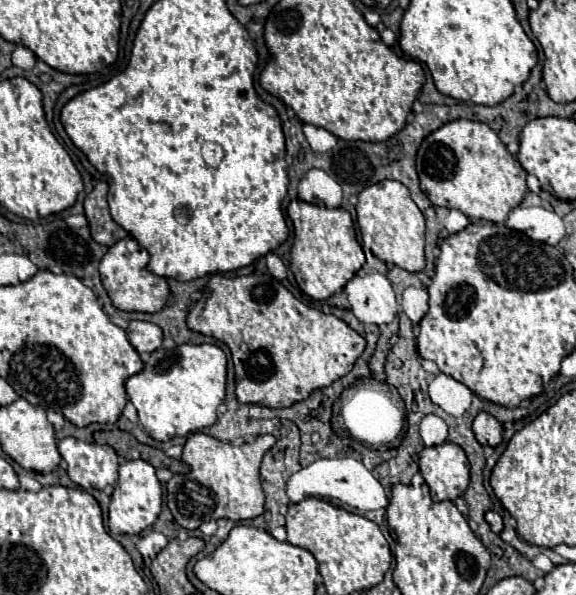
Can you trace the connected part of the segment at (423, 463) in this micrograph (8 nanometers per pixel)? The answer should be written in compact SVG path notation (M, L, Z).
M455 443L425 447L419 455L419 471L435 501L455 501L469 485L469 461L465 451Z

